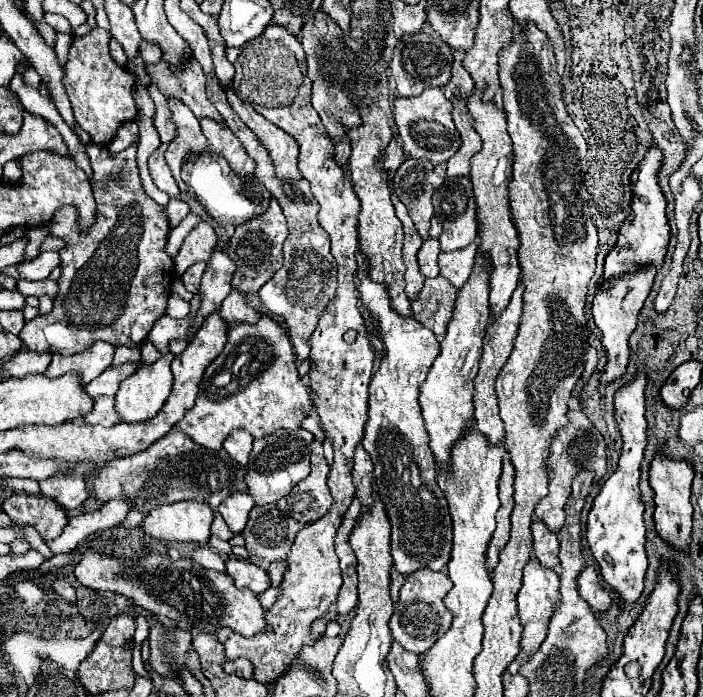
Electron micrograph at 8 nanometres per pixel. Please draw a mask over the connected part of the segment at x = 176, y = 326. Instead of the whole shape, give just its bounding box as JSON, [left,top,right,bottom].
[148,294,200,352]

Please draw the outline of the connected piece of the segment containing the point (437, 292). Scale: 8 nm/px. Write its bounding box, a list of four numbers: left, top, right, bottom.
[412,276,458,338]

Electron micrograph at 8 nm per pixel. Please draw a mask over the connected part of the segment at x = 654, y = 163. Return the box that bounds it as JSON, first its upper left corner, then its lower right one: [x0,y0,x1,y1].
[602,144,670,282]

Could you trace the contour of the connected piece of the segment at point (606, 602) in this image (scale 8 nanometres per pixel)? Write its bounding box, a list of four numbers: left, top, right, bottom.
[578,566,612,612]

